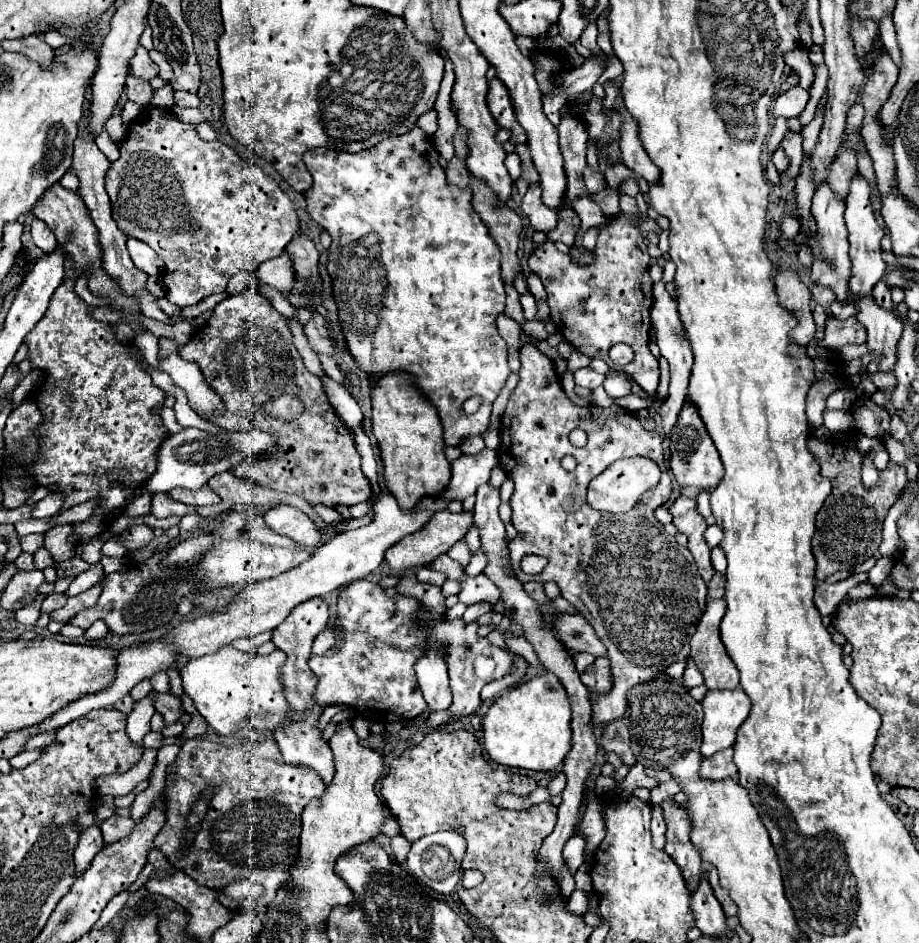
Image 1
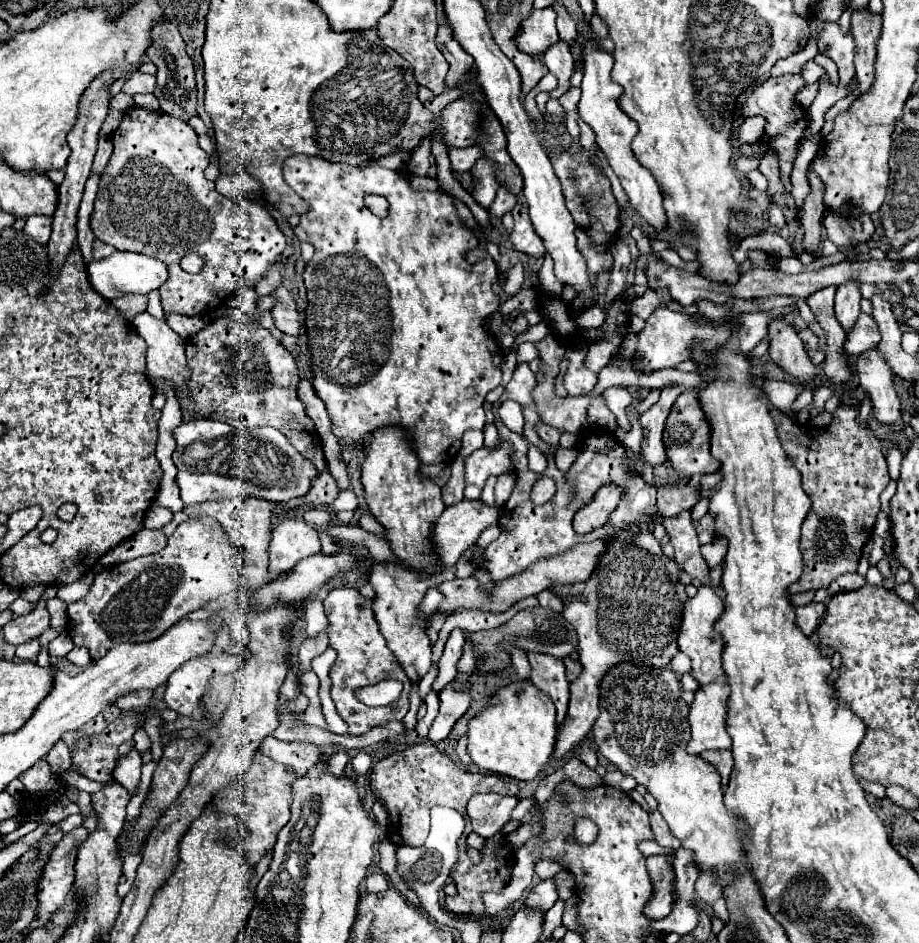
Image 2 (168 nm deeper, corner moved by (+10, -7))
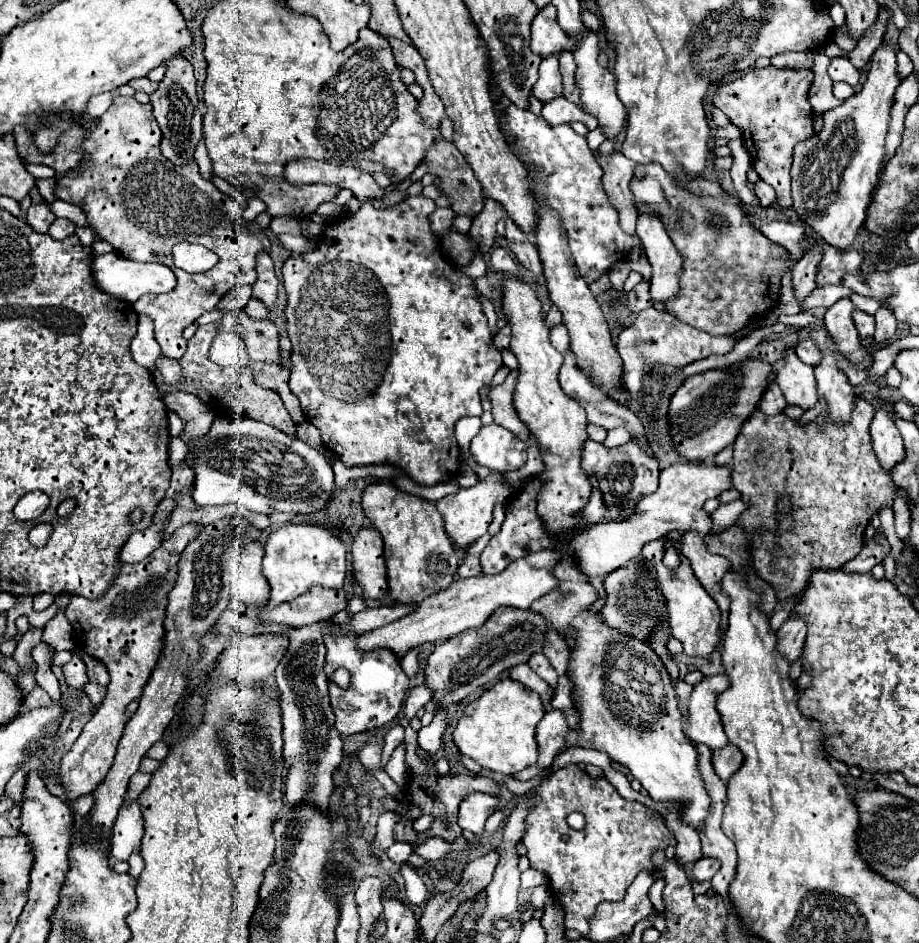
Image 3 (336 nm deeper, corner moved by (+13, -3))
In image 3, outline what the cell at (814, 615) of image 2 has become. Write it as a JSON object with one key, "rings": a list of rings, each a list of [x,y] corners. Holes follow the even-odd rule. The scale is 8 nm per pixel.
{"rings":[[[791,614],[789,620],[783,622],[777,636],[779,636],[779,650],[781,654],[785,654],[787,660],[795,662],[803,654],[805,634],[807,634],[807,622],[801,616]]]}

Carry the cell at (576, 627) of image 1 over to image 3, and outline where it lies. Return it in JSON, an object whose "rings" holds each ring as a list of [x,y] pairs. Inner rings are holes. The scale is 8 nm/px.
{"rings":[[[499,608],[483,626],[465,630],[451,640],[439,642],[425,666],[425,684],[435,690],[433,698],[439,702],[439,708],[447,710],[449,704],[461,702],[479,686],[491,684],[507,668],[523,664],[533,654],[543,652],[547,624],[551,622],[533,610]]]}

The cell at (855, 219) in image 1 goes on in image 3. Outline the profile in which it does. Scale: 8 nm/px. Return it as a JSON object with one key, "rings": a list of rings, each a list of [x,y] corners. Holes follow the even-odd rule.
{"rings":[[[849,298],[837,300],[833,306],[827,308],[825,312],[825,326],[837,344],[837,352],[847,356],[851,362],[855,362],[857,368],[867,368],[871,362],[871,356],[865,350],[859,350],[859,334],[857,328],[851,320],[855,306]]]}

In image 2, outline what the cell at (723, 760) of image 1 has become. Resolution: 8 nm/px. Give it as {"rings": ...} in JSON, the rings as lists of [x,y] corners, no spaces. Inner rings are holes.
{"rings":[[[708,750],[708,752],[702,752],[700,756],[702,756],[704,760],[708,760],[712,766],[716,766],[718,774],[722,776],[722,788],[726,788],[728,778],[730,778],[730,770],[732,770],[732,766],[734,766],[732,752],[730,752],[730,750]]]}

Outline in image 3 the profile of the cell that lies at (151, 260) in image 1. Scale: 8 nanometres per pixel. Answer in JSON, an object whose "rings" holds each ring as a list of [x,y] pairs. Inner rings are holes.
{"rings":[[[109,252],[109,254],[99,254],[93,260],[93,278],[95,284],[107,292],[109,296],[127,300],[127,302],[135,302],[139,300],[143,294],[163,294],[175,288],[175,274],[171,272],[171,268],[167,268],[165,264],[155,264],[155,262],[137,262],[137,260],[127,260],[117,252]]]}

